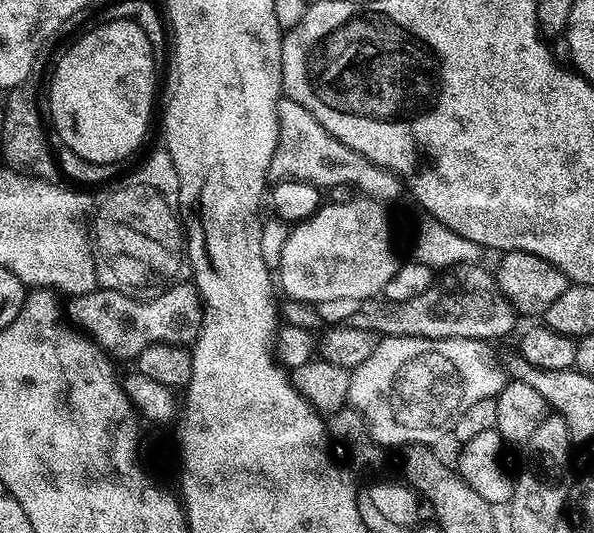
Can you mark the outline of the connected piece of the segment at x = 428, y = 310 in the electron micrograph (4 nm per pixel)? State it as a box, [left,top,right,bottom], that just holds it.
[348,263,516,341]

